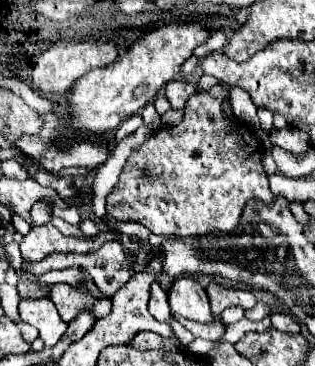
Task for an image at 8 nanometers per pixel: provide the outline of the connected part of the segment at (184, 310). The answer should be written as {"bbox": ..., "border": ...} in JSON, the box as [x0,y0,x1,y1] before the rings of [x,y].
{"bbox":[169,276,211,322],"border":[[[179,276],[169,288],[169,306],[175,316],[197,322],[211,322],[209,300],[205,288],[193,276]]]}

